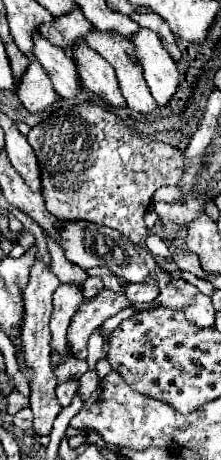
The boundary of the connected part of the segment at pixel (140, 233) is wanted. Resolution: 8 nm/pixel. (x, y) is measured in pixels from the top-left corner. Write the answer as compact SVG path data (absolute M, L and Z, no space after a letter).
M85 102L85 104L79 104L79 106L67 106L67 108L59 108L55 110L47 120L43 120L39 126L31 128L29 136L27 136L29 144L33 146L35 154L37 154L37 160L39 160L39 168L41 168L41 178L43 178L43 198L45 198L45 204L47 204L47 210L61 222L95 222L95 224L101 224L101 226L107 226L107 228L113 228L113 230L119 230L121 234L125 234L133 244L139 244L147 238L147 226L145 226L145 210L149 208L151 204L151 196L157 188L165 186L165 184L177 184L179 182L179 176L181 176L181 168L183 168L183 152L177 150L177 148L171 148L163 142L153 142L153 140L143 140L139 136L135 136L125 124L123 120L117 116L117 114L111 114L109 110L105 110L101 104L97 102Z

